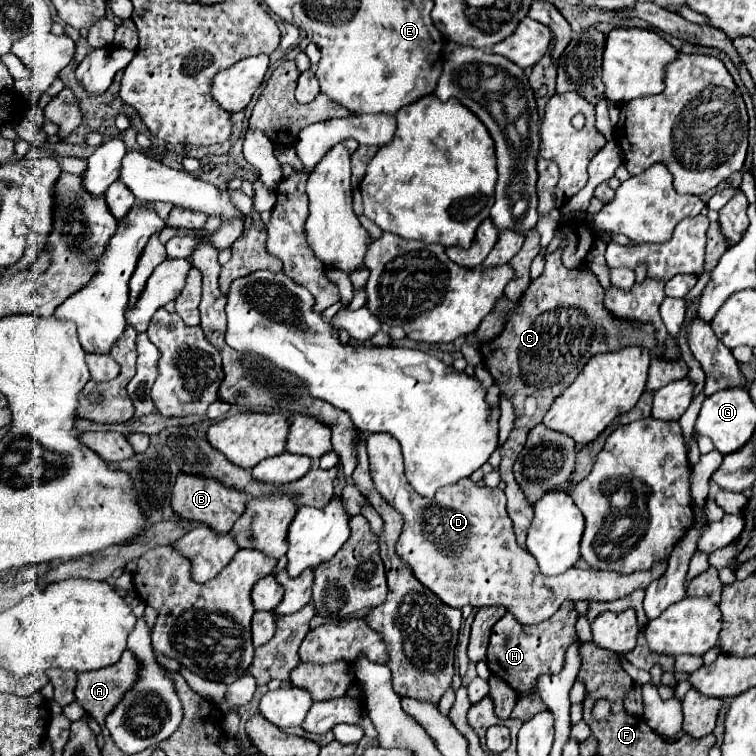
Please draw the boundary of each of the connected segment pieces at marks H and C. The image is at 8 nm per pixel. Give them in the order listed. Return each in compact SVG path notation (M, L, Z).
M566 601L552 619L546 619L544 623L536 627L520 625L512 613L506 613L494 627L488 647L488 667L492 673L502 677L510 687L518 689L520 699L512 711L512 717L518 717L522 721L532 719L536 713L544 711L546 705L540 701L536 693L536 679L542 673L560 673L564 667L564 655L568 647L578 639L574 631L574 623L578 619L578 613L574 609L572 601Z
M560 249L546 255L544 273L538 279L530 281L528 289L520 295L518 301L510 301L506 295L502 295L492 311L508 313L504 329L488 341L480 341L478 333L474 331L466 337L466 341L480 351L486 369L514 407L514 429L510 431L508 441L504 441L502 445L502 461L498 469L502 481L506 483L506 509L510 519L514 521L516 541L524 549L534 509L516 483L512 465L526 443L528 431L536 423L542 423L542 417L552 407L554 399L566 387L570 387L570 383L576 379L576 375L582 371L584 363L588 363L592 355L620 351L622 347L630 345L656 349L656 329L652 327L652 323L632 323L612 315L604 307L604 289L598 283L596 275L592 271L566 269Z

